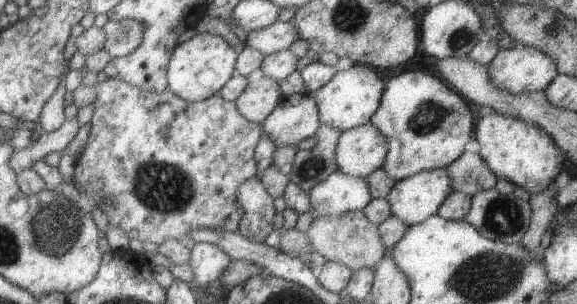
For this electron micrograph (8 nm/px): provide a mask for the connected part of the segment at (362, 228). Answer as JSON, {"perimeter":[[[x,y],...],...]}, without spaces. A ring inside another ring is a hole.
{"perimeter":[[[364,211],[317,217],[308,231],[313,252],[321,254],[327,261],[335,261],[348,266],[353,272],[368,268],[372,271],[386,255],[386,246],[380,241],[378,225],[373,224]]]}

